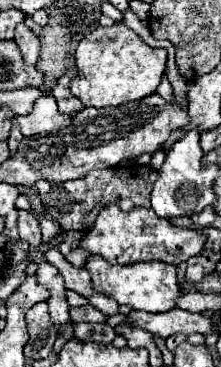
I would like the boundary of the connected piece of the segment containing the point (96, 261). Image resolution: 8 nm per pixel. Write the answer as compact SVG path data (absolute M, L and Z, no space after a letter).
M89 255L85 261L85 269L91 273L91 283L97 293L103 293L115 299L117 303L125 303L131 309L149 311L149 313L165 313L177 307L177 299L181 297L173 265L149 261L149 263L133 263L133 265L121 267L121 265L109 265L99 255Z

